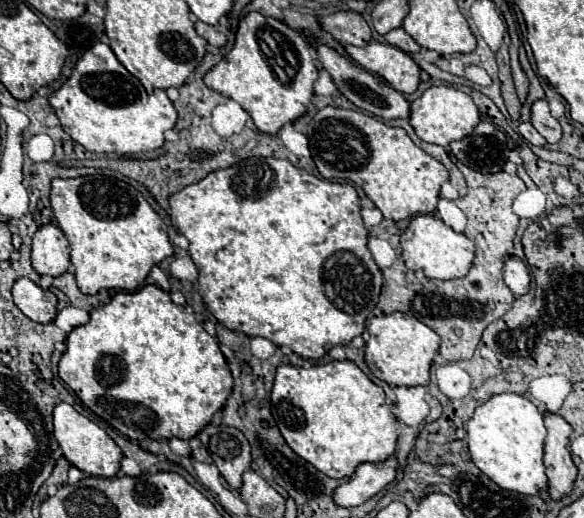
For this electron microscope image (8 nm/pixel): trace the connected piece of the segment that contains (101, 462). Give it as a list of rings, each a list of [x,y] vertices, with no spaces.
[[[58,404],[54,408],[54,438],[58,440],[64,458],[78,470],[102,478],[112,478],[118,474],[122,450],[98,424],[78,414],[70,404]]]

